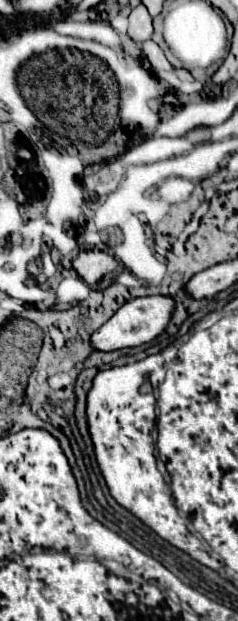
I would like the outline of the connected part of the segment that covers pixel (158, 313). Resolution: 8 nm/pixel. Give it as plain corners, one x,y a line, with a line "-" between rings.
137,297
127,301
103,327
99,327
91,335
91,347
95,351
117,351
125,347
139,347
151,339
155,339
169,323
173,313
173,299
171,297

